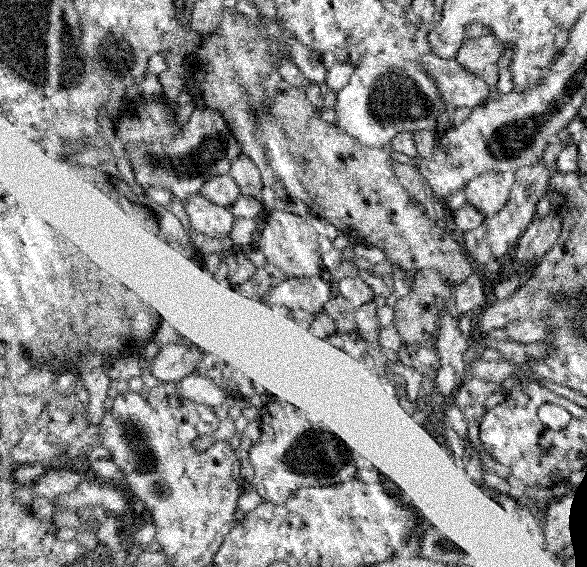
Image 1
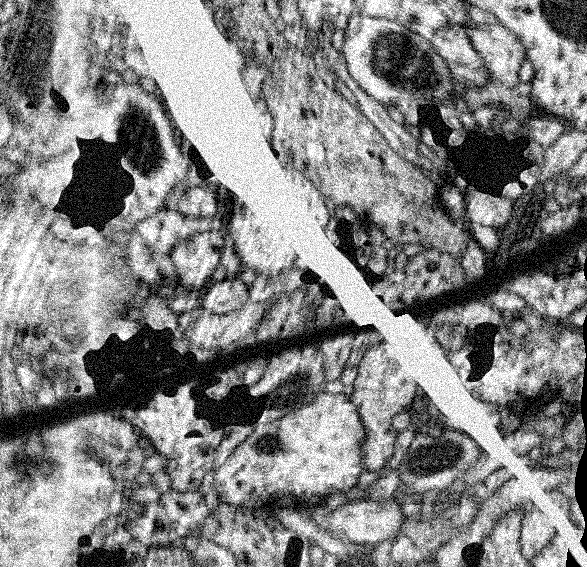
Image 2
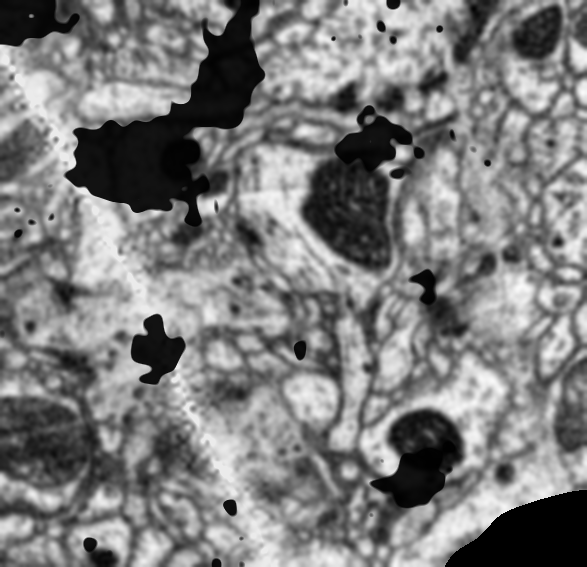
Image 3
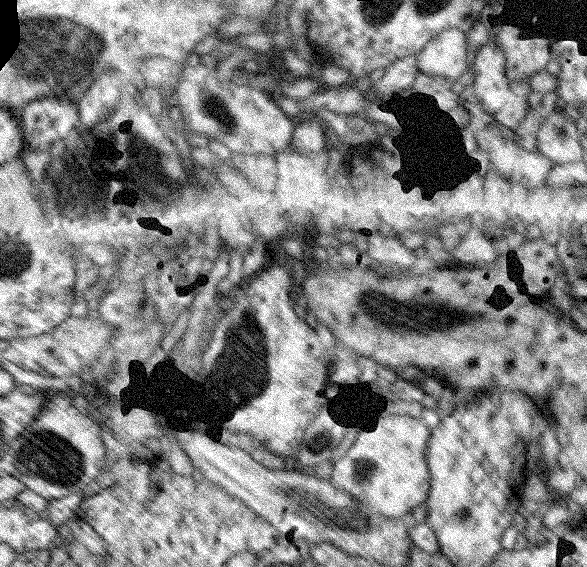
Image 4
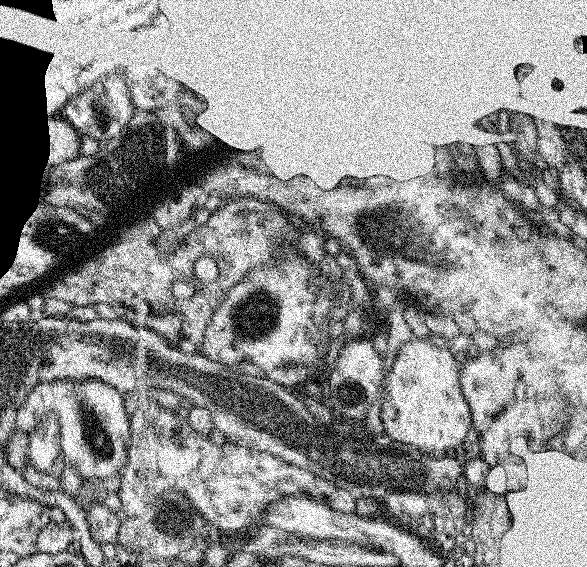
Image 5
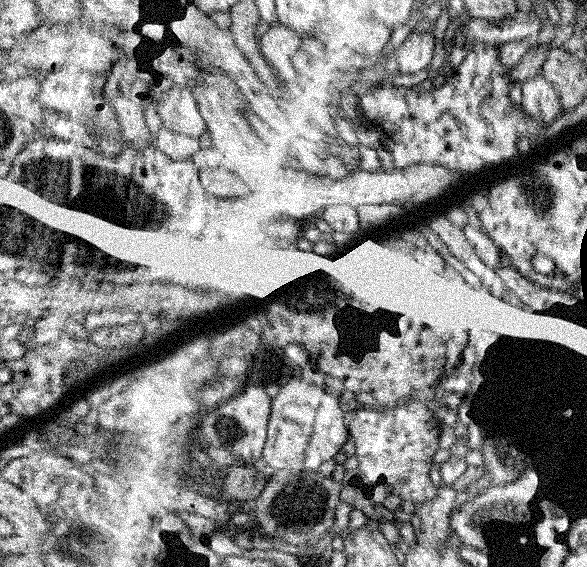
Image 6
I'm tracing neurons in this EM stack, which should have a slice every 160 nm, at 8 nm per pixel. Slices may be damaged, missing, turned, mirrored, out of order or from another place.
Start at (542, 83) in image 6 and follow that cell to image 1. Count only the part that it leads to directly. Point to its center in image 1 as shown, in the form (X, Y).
(490, 192)

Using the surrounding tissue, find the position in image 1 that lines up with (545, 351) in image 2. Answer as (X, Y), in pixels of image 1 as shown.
(555, 422)

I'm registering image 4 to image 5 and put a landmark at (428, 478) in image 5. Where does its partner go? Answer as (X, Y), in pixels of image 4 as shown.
(358, 521)

